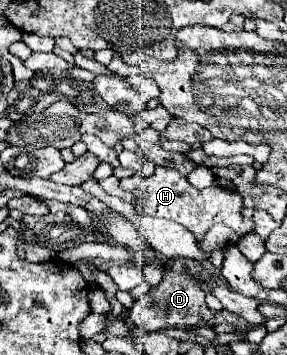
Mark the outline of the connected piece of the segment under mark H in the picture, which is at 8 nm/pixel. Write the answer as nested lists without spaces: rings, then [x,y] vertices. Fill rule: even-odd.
[[[156,167],[154,175],[150,175],[150,177],[140,177],[140,175],[126,177],[120,181],[120,185],[124,191],[134,195],[138,213],[176,221],[176,223],[184,225],[196,237],[196,241],[202,241],[206,231],[216,223],[224,223],[224,225],[232,227],[238,237],[244,237],[254,231],[254,223],[242,215],[244,201],[242,201],[242,195],[238,195],[238,191],[230,191],[230,189],[224,189],[218,185],[212,185],[212,187],[206,187],[200,191],[200,189],[192,187],[184,175],[180,175],[178,171],[174,171],[170,167]]]

